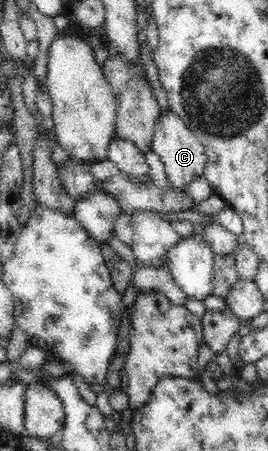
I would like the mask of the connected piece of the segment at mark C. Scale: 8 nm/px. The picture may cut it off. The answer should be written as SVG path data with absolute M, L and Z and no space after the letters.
M172 109L168 113L161 113L154 125L154 137L152 139L151 151L159 155L160 161L164 163L164 171L168 181L174 188L184 189L191 181L203 176L207 160L205 147L196 135L186 126Z

